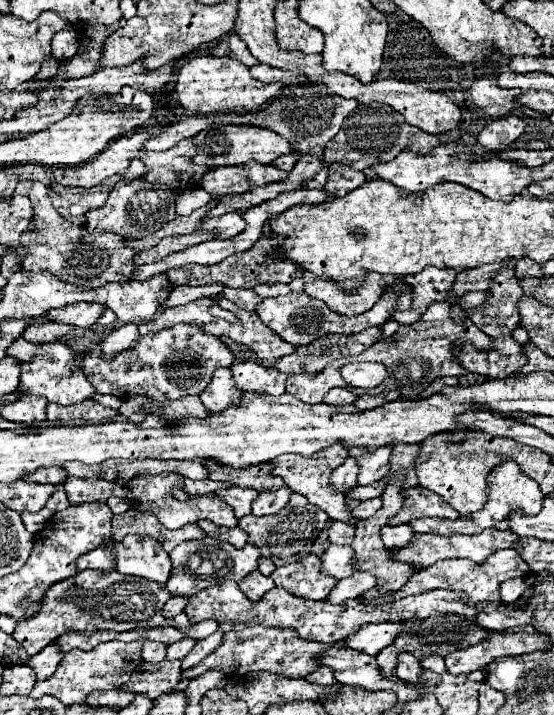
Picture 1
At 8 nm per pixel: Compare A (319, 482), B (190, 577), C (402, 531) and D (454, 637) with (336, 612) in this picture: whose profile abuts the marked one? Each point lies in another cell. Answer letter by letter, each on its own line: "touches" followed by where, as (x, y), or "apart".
A: apart
B: touches (213, 585)
C: apart
D: touches (439, 612)

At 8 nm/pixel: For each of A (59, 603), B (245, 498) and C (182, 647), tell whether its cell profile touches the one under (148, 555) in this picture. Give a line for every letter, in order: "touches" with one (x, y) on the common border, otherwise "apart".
A: touches (140, 577)
B: apart
C: apart

